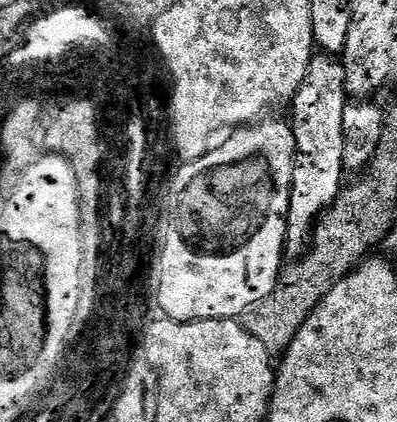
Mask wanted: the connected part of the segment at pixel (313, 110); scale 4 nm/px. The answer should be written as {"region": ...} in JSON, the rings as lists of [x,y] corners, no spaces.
{"region":[[[316,54],[292,101],[294,108],[294,173],[290,187],[290,205],[286,215],[285,255],[297,258],[306,251],[319,216],[332,207],[344,187],[344,110],[348,103],[346,75],[341,59]]]}

